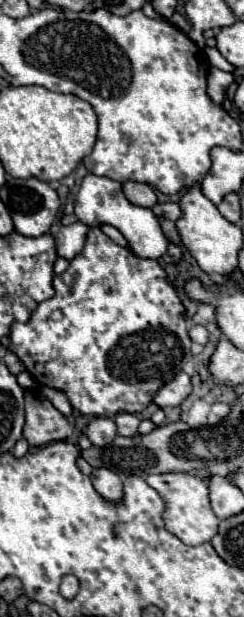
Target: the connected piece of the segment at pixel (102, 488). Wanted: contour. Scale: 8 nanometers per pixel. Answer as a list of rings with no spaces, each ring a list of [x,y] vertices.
[[[98,468],[92,472],[92,484],[96,492],[106,500],[106,502],[120,502],[122,500],[122,480],[118,474],[110,472],[108,468]]]

